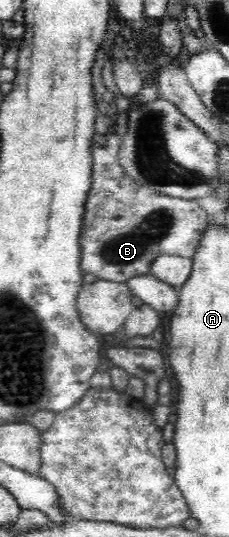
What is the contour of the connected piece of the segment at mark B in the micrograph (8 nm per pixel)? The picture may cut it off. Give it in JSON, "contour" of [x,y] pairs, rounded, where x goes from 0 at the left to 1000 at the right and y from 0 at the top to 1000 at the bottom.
{"contour":[[[493,242],[459,250],[463,270],[437,274],[410,270],[402,350],[376,367],[371,404],[362,426],[349,434],[349,501],[358,507],[410,508],[432,521],[472,521],[546,527],[559,520],[624,514],[651,508],[664,488],[690,477],[764,477],[838,480],[873,456],[878,438],[908,421],[908,399],[856,372],[795,371],[790,367],[742,367],[712,359],[655,358],[611,350],[585,335],[541,320],[515,298],[528,253]]]}

